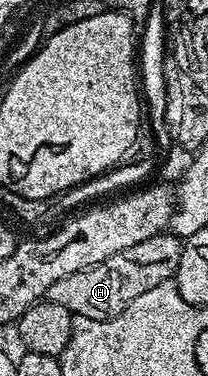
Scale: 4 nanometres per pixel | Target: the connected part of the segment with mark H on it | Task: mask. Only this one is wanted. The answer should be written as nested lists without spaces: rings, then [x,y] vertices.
[[[170,232],[149,236],[149,240],[141,240],[141,244],[125,248],[125,252],[109,256],[109,260],[101,260],[81,272],[73,272],[73,276],[57,280],[47,290],[46,299],[68,308],[73,316],[86,316],[101,321],[111,319],[123,312],[142,293],[176,277],[183,245],[184,243]]]

